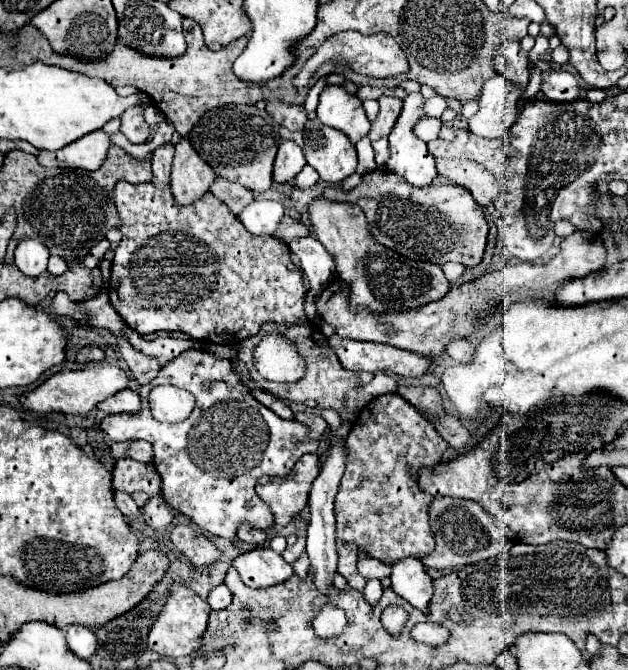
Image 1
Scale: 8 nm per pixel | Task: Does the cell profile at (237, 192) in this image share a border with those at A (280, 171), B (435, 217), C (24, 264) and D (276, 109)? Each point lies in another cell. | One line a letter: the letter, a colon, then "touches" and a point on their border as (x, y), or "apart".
A: apart
B: apart
C: apart
D: apart

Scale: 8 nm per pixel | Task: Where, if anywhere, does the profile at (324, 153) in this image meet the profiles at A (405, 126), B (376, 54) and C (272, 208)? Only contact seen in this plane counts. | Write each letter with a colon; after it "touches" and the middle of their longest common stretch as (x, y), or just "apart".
A: apart
B: apart
C: apart

